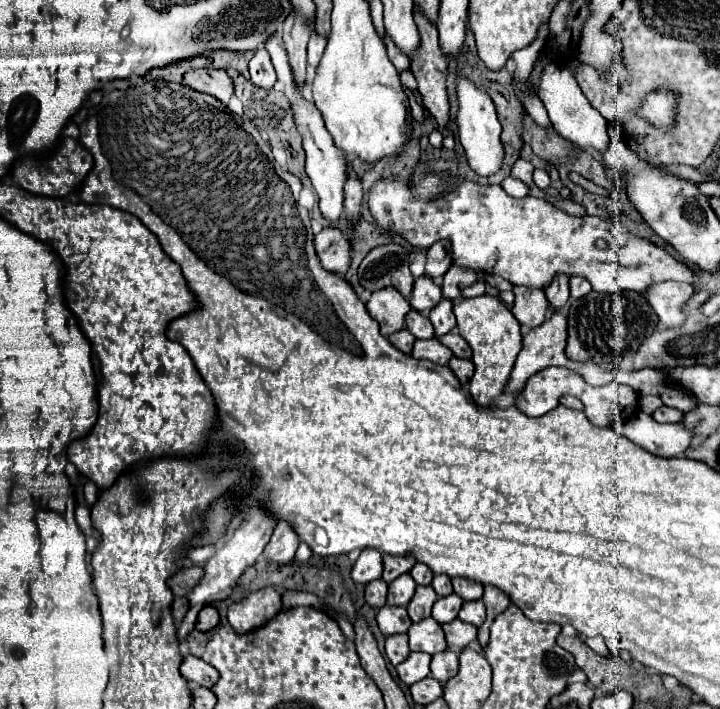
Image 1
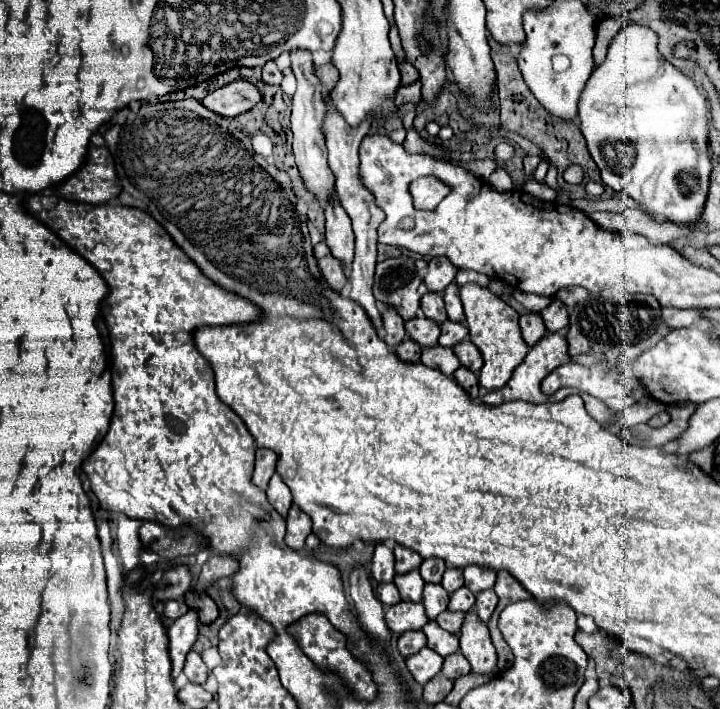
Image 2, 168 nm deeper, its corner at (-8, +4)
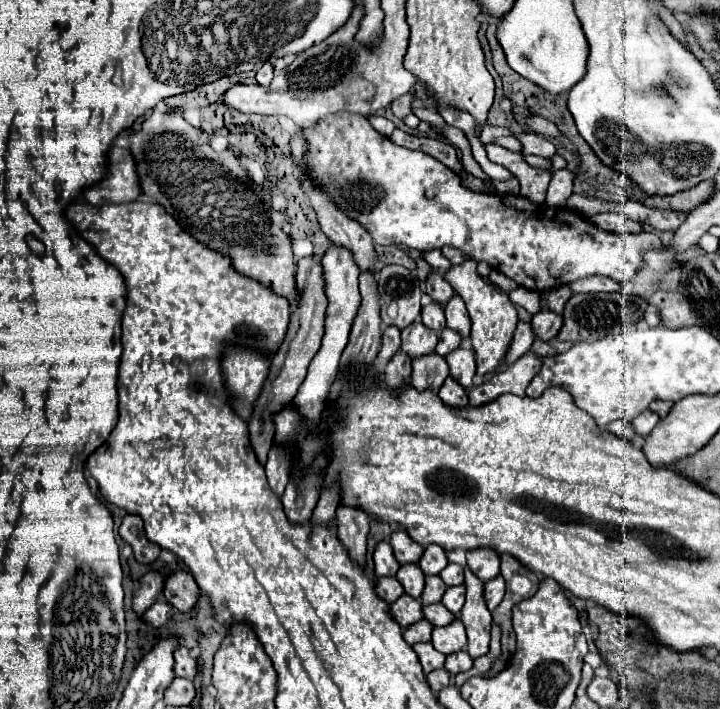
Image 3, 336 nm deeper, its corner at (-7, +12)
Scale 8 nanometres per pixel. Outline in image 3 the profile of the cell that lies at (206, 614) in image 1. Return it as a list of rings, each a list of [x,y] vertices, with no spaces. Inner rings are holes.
[[[180,570],[166,578],[164,596],[180,612],[190,612],[194,608],[194,604],[198,602],[200,588],[198,588],[194,576],[190,576],[190,572]]]

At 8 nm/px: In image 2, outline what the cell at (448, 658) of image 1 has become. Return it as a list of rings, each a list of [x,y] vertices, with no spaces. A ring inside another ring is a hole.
[[[451,654],[445,658],[445,664],[443,664],[443,674],[449,678],[449,680],[457,680],[461,676],[465,676],[469,672],[469,664],[467,660],[461,656],[461,654]]]

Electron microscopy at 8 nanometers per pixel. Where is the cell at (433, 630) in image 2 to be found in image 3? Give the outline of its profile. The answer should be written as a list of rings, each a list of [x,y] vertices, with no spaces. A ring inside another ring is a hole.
[[[454,620],[452,624],[442,626],[442,628],[436,626],[432,632],[432,644],[442,654],[452,654],[452,652],[462,650],[466,646],[464,624],[460,620]]]

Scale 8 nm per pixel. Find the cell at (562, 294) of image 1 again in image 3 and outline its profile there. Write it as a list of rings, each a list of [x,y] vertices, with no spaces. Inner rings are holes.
[[[542,308],[542,312],[536,312],[532,318],[532,328],[536,332],[536,336],[540,336],[542,340],[550,340],[554,338],[560,328],[562,328],[562,314],[556,314],[548,308]]]

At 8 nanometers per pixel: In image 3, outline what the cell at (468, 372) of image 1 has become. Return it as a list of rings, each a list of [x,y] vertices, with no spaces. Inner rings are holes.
[[[448,376],[438,392],[438,396],[448,404],[448,406],[468,406],[468,396],[466,396],[466,388],[462,388],[458,384],[458,380],[454,380],[452,376]]]

